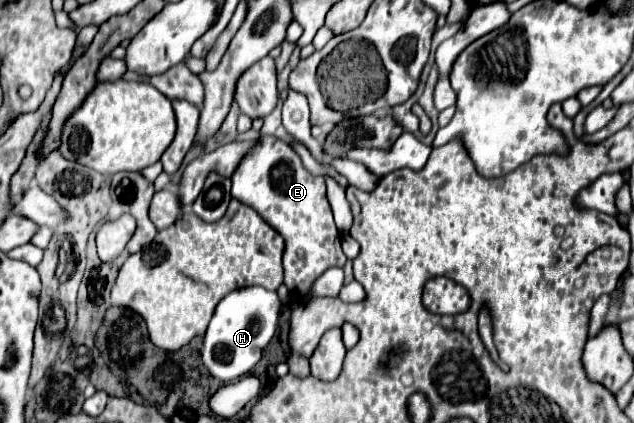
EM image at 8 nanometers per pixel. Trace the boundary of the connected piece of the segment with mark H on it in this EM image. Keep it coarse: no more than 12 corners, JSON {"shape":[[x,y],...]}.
{"shape":[[229,292],[201,358],[219,382],[261,360],[279,324],[277,292]]}

